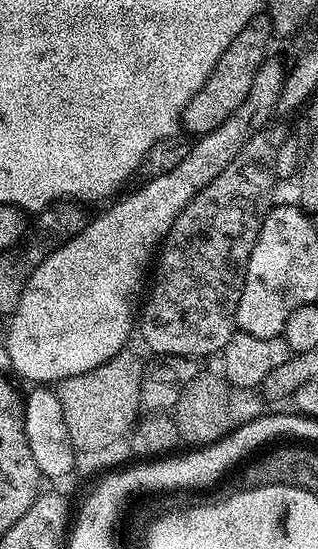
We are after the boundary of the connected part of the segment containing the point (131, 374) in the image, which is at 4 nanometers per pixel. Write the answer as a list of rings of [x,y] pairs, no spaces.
[[[119,353],[111,360],[91,368],[91,372],[83,372],[56,383],[57,399],[63,408],[63,421],[67,423],[67,432],[74,447],[81,442],[81,428],[93,428],[93,422],[109,420],[109,416],[123,416],[123,406],[134,406],[138,411],[141,410],[139,384],[143,362],[129,353]]]

